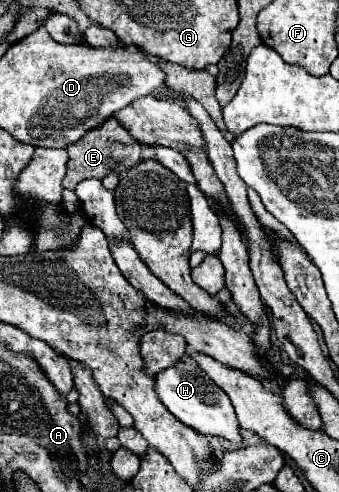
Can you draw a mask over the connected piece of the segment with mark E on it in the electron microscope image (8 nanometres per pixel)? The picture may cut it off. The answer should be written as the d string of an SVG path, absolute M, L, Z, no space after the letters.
M109 118L105 124L97 126L95 130L87 130L81 136L81 140L73 142L73 146L67 146L69 162L67 162L67 174L63 178L63 188L75 190L77 182L83 182L83 180L89 180L89 178L103 180L107 174L125 172L127 168L135 166L141 160L141 144L137 144L137 142L119 144L111 136L129 136L129 132L125 128L121 128L121 124L115 118Z

